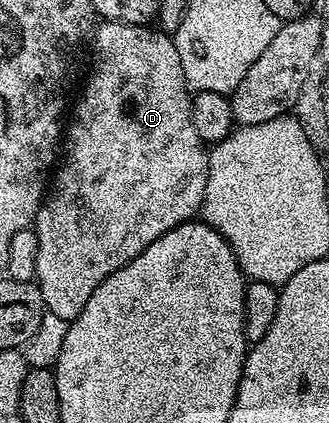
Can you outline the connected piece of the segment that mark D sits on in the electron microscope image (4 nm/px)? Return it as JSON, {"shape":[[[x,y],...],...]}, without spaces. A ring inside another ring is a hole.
{"shape":[[[103,20],[94,30],[92,53],[93,49],[94,66],[90,69],[90,78],[86,81],[86,90],[83,91],[78,106],[75,109],[73,106],[74,122],[71,125],[69,122],[68,125],[70,142],[67,145],[65,142],[64,145],[66,162],[63,163],[62,170],[60,170],[61,165],[57,170],[58,178],[56,178],[56,173],[52,181],[52,188],[45,194],[32,226],[33,232],[38,232],[38,254],[35,257],[33,254],[32,269],[33,272],[34,269],[38,272],[36,284],[42,293],[43,306],[49,313],[67,323],[75,321],[80,315],[80,311],[84,311],[84,303],[88,303],[92,291],[96,291],[96,287],[100,287],[100,283],[104,283],[104,279],[108,279],[108,275],[120,271],[120,267],[124,267],[132,259],[136,259],[136,255],[140,255],[140,251],[144,251],[152,243],[156,243],[156,239],[160,239],[160,235],[172,231],[185,221],[197,218],[202,208],[204,191],[208,187],[210,155],[207,146],[200,139],[200,135],[196,135],[196,127],[192,127],[192,111],[190,110],[192,91],[186,85],[184,67],[180,67],[180,51],[176,51],[173,36],[163,33],[161,29],[151,27],[149,24],[129,25],[123,21]]]}

